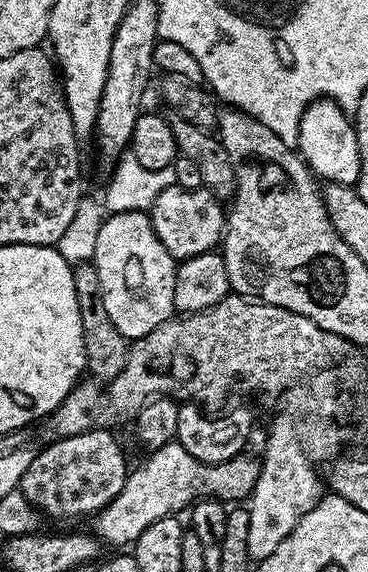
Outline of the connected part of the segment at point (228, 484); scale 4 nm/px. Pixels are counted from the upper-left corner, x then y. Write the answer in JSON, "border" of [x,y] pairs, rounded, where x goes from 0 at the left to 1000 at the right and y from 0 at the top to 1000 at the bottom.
{"border":[[[478,769],[448,774],[435,785],[408,787],[397,797],[399,801],[370,820],[364,815],[348,825],[340,848],[329,855],[329,862],[318,865],[318,871],[302,874],[285,888],[269,897],[255,899],[250,906],[250,930],[283,951],[323,953],[313,956],[353,955],[364,951],[364,946],[380,939],[383,932],[408,916],[421,914],[438,906],[489,899],[492,892],[500,895],[533,876],[552,874],[554,869],[579,869],[609,879],[668,878],[682,860],[690,858],[690,848],[698,844],[698,830],[704,829],[704,815],[709,811],[701,797],[671,799],[674,795],[652,795],[587,813],[563,813],[552,806],[524,802],[524,795],[514,795],[514,788],[503,788],[503,781],[492,781]]]}

